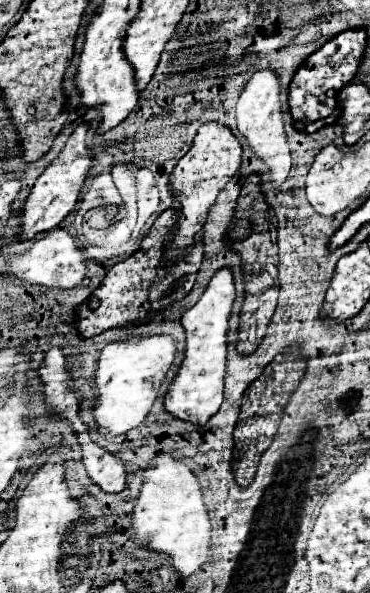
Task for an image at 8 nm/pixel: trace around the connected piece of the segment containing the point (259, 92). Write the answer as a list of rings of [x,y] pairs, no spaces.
[[[271,68],[257,70],[251,80],[245,84],[239,102],[237,102],[237,128],[247,138],[253,152],[263,158],[271,170],[271,180],[279,186],[287,176],[291,168],[291,152],[289,142],[285,134],[283,124],[283,112],[281,112],[281,100],[279,100],[279,76]]]

